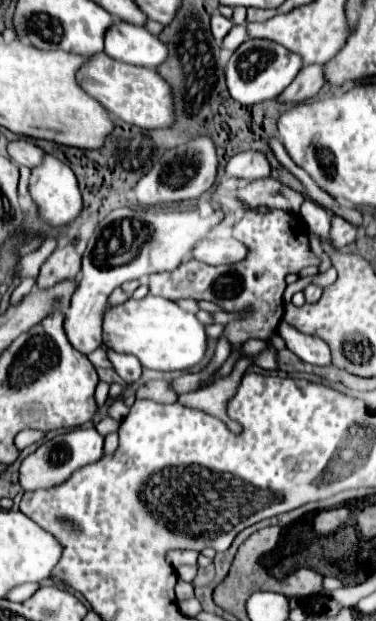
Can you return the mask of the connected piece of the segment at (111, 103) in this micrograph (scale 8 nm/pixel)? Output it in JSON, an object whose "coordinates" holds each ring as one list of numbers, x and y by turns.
{"coordinates":[[104,52,90,56,78,70,76,82,80,84,86,94,96,98,110,114,116,118,136,124,142,128,166,128,172,120,172,98,170,98,170,86,162,82,162,76,156,70,148,70,142,66,132,66,126,62,112,60]]}

